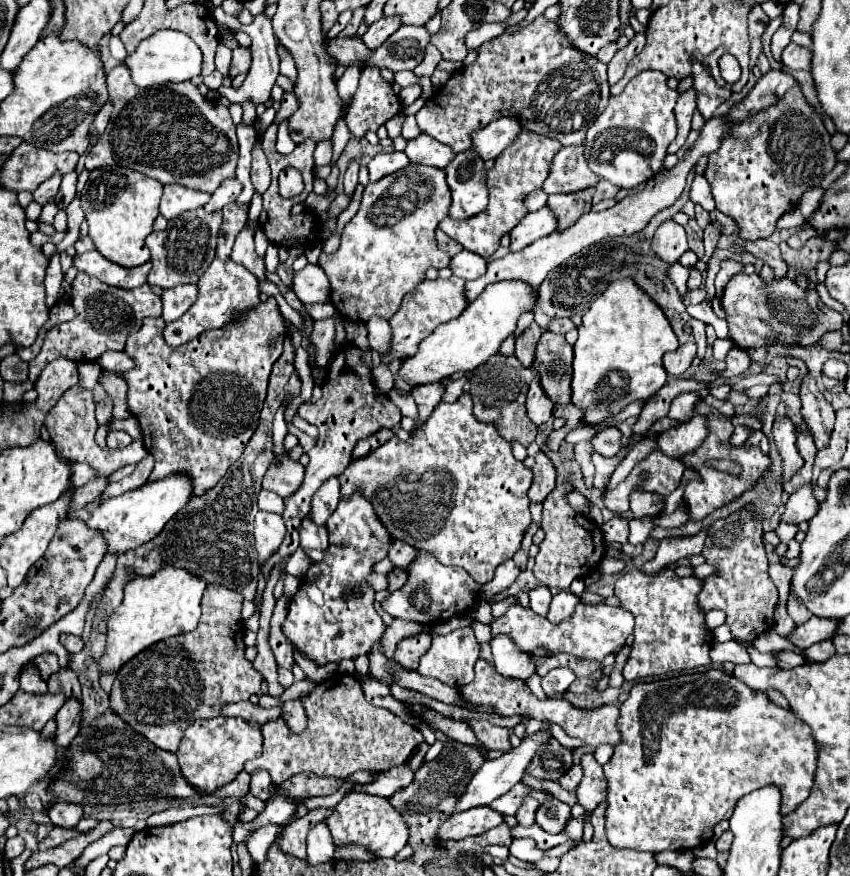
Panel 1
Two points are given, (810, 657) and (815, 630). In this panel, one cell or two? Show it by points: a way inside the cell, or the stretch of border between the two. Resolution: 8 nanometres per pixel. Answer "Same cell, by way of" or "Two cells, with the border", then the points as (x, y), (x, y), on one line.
Two cells, with the border (806, 650), (811, 645), (814, 645), (819, 641), (824, 641), (827, 639), (832, 640)

